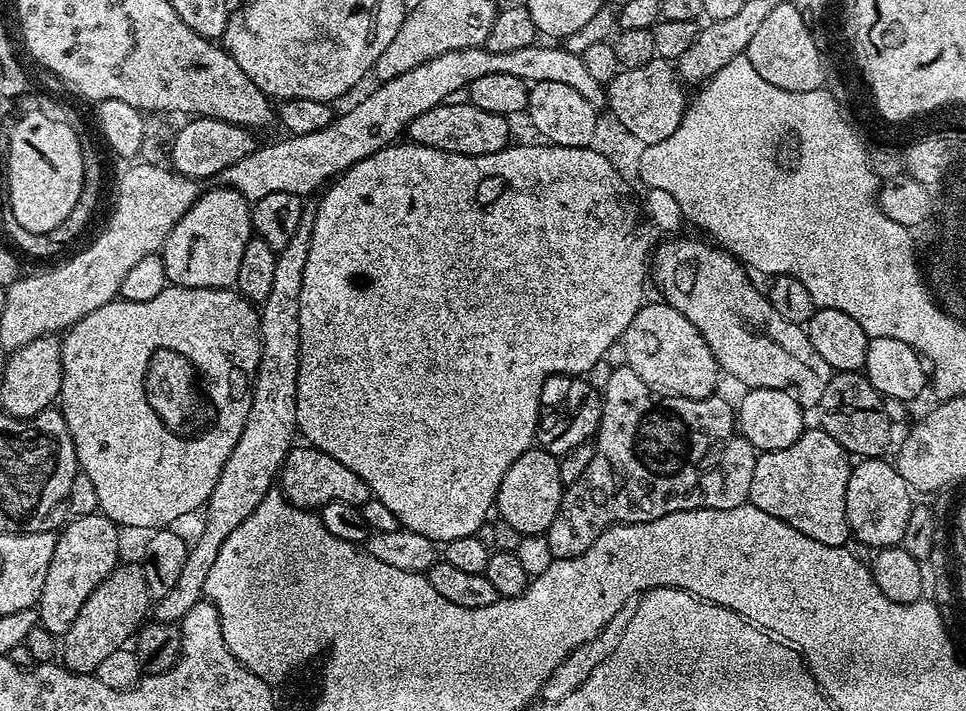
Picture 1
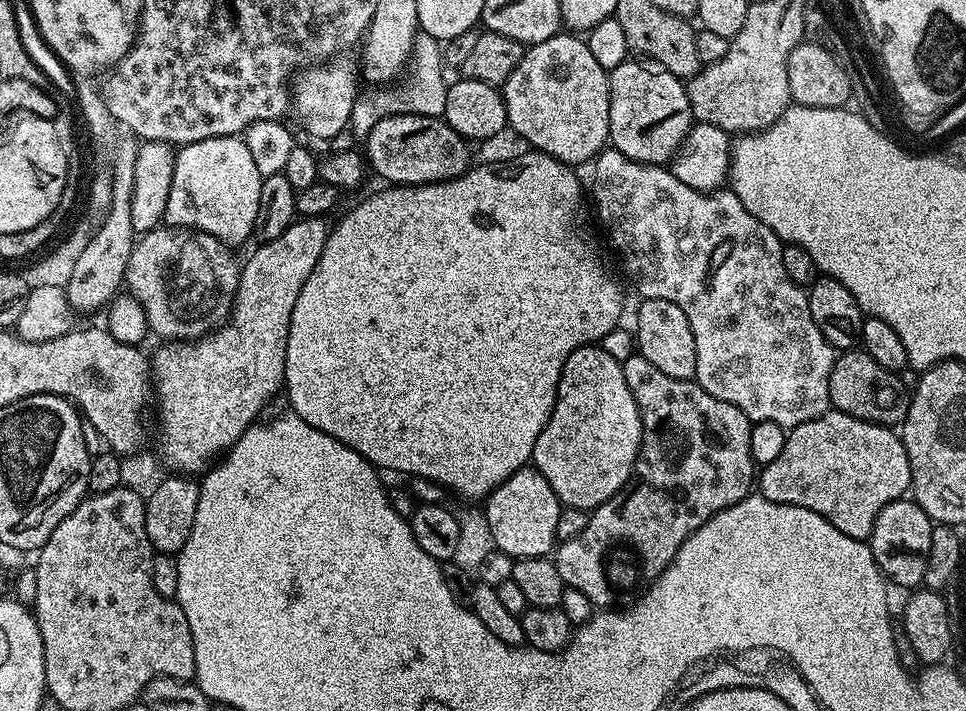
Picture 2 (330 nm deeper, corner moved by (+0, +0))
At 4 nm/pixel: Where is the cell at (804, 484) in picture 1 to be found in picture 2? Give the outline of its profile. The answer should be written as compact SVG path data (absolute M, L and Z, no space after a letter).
M830 410L810 422L802 422L784 437L782 454L774 462L763 465L758 472L758 492L770 502L786 506L802 506L822 514L842 534L855 540L867 541L874 530L874 518L878 510L895 500L905 499L912 487L910 458L906 458L906 446L887 424L871 424L854 418L845 412Z

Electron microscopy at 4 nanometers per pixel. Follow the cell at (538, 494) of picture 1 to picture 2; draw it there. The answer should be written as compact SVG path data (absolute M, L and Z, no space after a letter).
M534 466L518 469L486 498L483 512L493 535L495 551L505 552L513 561L547 557L557 547L556 527L562 505L550 490L550 482Z

